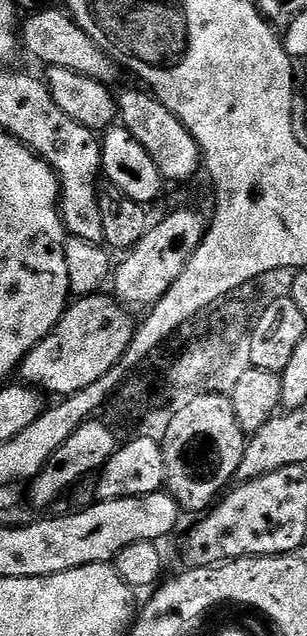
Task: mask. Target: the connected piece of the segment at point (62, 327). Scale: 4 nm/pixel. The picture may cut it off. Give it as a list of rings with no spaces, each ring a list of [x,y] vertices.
[[[103,295],[80,296],[68,303],[65,314],[57,322],[55,329],[37,346],[33,346],[33,350],[29,350],[29,354],[19,365],[17,372],[22,383],[49,394],[56,392],[56,397],[59,398],[72,396],[88,388],[92,382],[97,382],[97,378],[102,378],[107,371],[113,370],[113,366],[117,366],[117,362],[121,362],[125,350],[129,350],[129,342],[133,342],[135,337],[137,320],[130,316],[132,313],[114,295]]]

